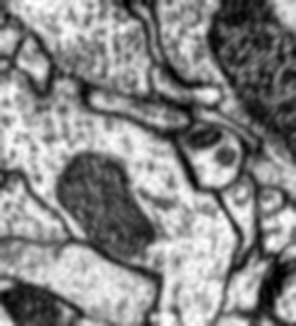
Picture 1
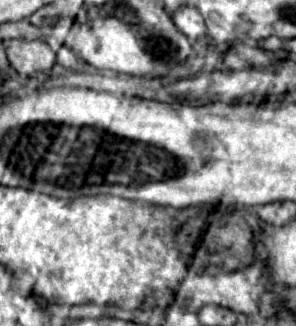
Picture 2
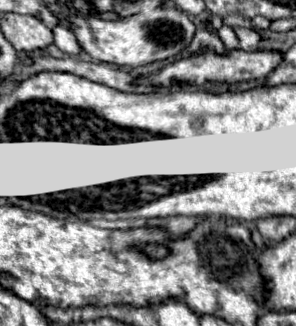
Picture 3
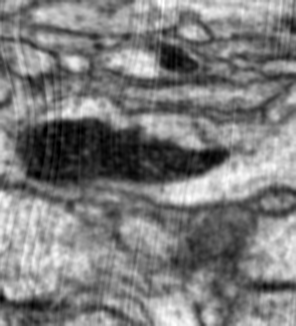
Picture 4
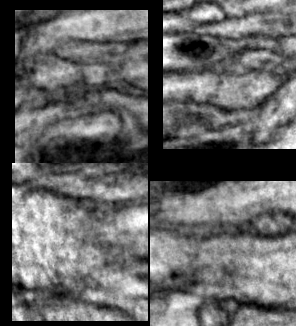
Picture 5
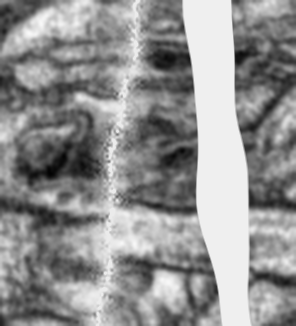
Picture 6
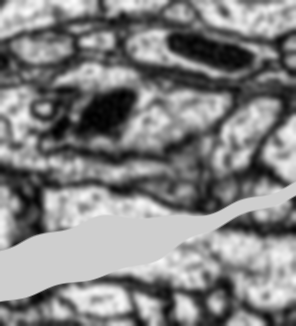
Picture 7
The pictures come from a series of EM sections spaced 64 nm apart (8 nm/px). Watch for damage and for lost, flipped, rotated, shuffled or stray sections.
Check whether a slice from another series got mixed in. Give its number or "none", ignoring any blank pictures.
1

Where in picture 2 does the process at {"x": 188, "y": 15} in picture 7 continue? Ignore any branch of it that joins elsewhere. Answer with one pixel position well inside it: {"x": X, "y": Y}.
{"x": 188, "y": 19}

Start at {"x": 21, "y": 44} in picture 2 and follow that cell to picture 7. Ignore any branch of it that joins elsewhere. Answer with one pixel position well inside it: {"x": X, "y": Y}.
{"x": 43, "y": 49}

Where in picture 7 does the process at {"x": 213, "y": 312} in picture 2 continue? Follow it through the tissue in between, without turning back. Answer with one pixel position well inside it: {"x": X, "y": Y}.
{"x": 218, "y": 304}

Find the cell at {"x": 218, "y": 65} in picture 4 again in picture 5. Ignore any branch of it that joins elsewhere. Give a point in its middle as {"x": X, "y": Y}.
{"x": 262, "y": 60}

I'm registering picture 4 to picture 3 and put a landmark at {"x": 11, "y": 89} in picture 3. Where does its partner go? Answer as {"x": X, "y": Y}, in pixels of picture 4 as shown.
{"x": 24, "y": 115}

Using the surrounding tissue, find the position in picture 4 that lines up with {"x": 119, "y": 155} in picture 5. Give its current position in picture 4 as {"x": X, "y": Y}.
{"x": 100, "y": 138}

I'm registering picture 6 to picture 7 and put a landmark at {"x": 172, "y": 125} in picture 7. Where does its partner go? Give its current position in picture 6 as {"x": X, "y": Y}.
{"x": 168, "y": 141}

